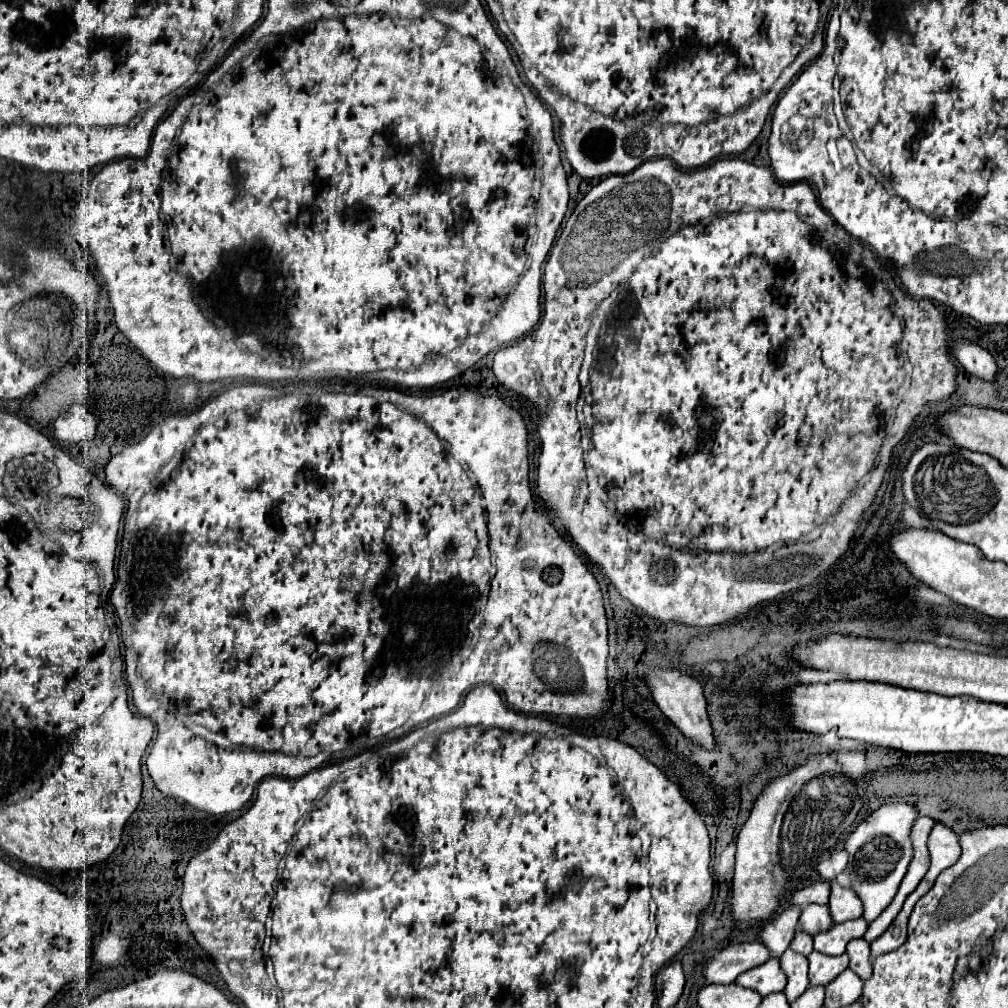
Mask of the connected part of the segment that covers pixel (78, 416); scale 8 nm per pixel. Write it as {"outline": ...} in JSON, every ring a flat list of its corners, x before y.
{"outline":[[73,404,69,410,55,420,55,436,63,442,81,442,95,436,95,416,87,410,85,404]]}

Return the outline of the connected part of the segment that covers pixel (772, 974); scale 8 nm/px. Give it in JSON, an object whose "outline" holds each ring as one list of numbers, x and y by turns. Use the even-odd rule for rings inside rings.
{"outline":[[771,958,763,966,757,966,757,968,743,972,735,982,745,986,745,988,757,990,761,996,767,996,773,992,781,992,787,984,787,976,779,968,779,960]]}

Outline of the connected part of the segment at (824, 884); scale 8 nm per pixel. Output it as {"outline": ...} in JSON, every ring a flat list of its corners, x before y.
{"outline":[[821,880,821,882,815,882,815,884,809,884,801,890,795,890,791,894,791,904,799,904,799,906,807,906,807,904,827,904,829,900,829,892,831,892,831,886,827,880]]}

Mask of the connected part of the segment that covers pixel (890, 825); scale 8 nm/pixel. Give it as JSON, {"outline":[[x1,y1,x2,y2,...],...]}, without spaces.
{"outline":[[885,804,875,810,865,822,861,822,855,832,847,838,845,850,849,852,849,872,851,886,857,896,863,900,867,922,875,920,893,900,897,888,911,864,913,844,911,844,911,826,917,818,917,810,909,804]]}

